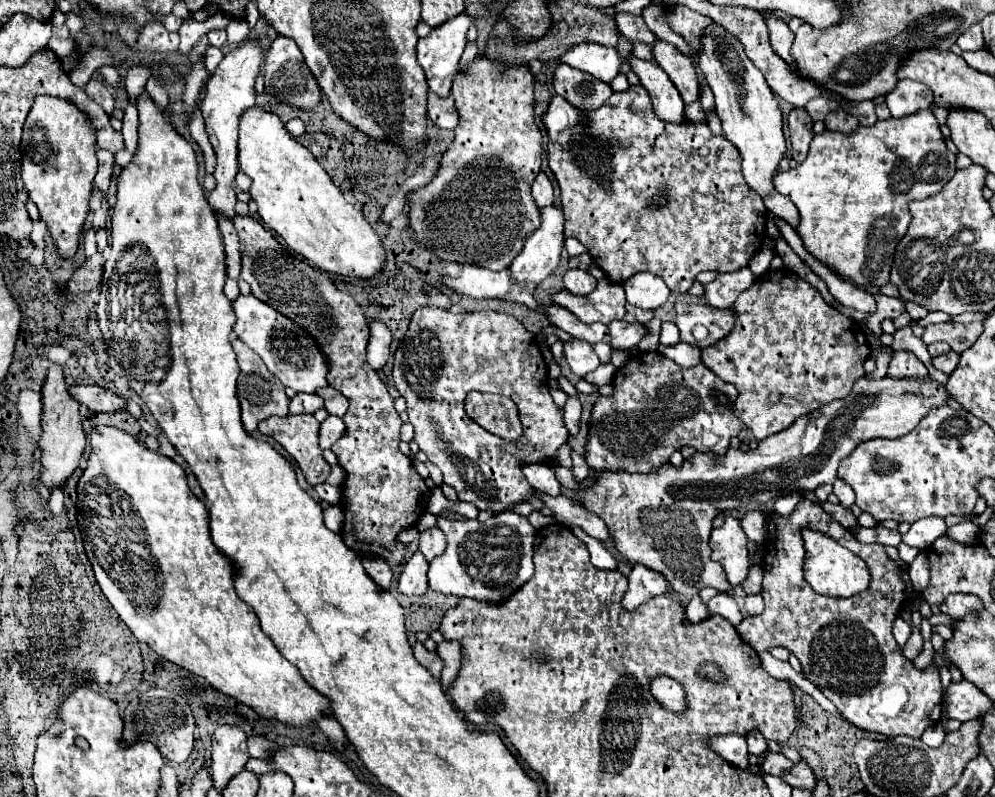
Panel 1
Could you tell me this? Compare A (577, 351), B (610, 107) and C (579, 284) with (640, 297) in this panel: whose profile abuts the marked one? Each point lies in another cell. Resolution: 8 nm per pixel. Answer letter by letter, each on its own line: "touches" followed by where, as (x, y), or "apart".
A: apart
B: touches (652, 273)
C: apart

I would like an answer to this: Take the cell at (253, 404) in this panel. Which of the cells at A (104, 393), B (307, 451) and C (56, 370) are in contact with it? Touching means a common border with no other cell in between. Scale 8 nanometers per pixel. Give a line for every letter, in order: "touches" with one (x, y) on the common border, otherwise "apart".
A: apart
B: touches (268, 416)
C: apart

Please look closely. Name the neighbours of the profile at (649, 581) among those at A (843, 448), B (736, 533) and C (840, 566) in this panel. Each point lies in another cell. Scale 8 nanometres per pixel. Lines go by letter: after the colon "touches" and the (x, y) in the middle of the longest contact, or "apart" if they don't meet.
A: touches (656, 571)
B: apart
C: apart

